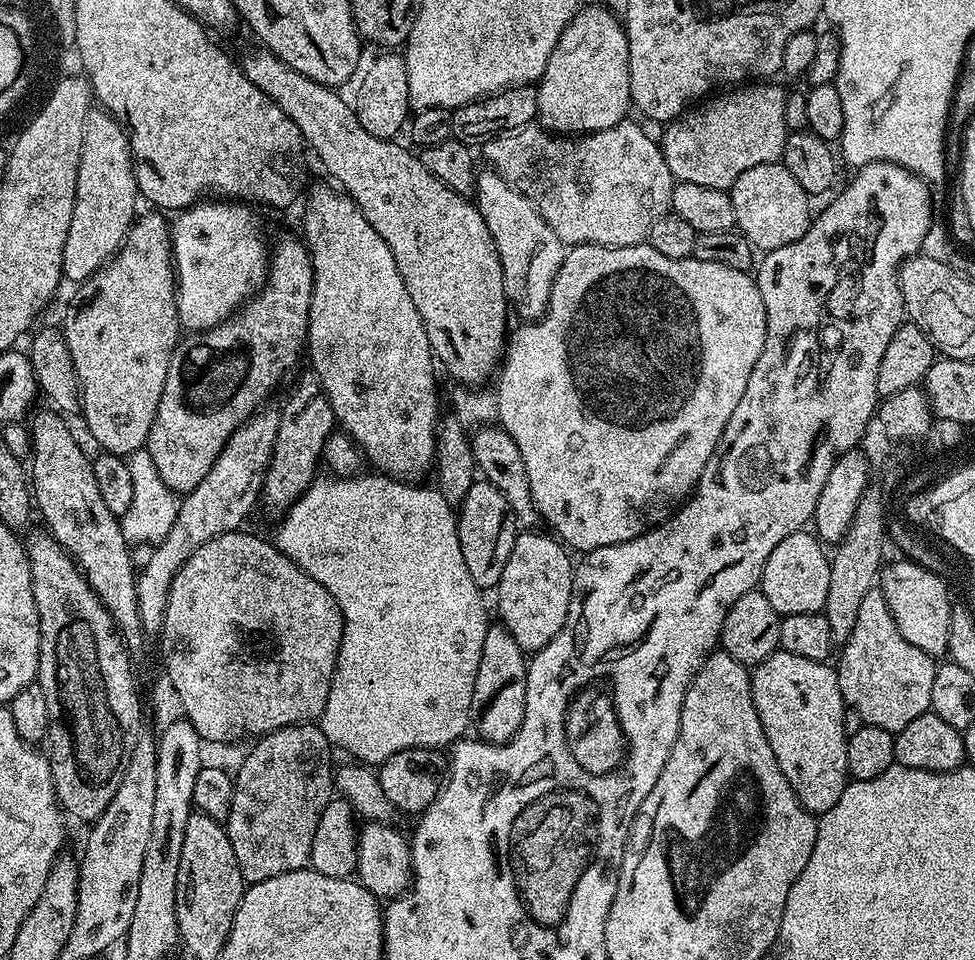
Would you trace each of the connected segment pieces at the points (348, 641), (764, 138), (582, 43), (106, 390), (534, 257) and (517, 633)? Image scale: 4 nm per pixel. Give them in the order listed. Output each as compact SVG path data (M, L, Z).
M357 474L355 476L336 476L335 478L328 478L332 480L317 479L312 487L305 490L300 497L292 504L287 512L283 513L280 525L276 528L276 536L274 535L274 543L276 549L282 554L286 554L286 558L290 558L290 562L294 562L306 574L310 574L310 578L314 578L314 582L318 582L322 586L326 586L326 590L330 590L330 594L334 598L334 602L338 602L338 606L342 610L342 618L344 619L344 633L342 634L342 642L340 649L336 655L336 669L332 675L330 682L330 694L326 698L326 706L323 714L318 718L320 729L326 734L329 745L337 746L341 744L346 751L349 752L349 757L355 758L357 761L363 762L369 766L379 766L384 761L389 760L394 754L398 754L402 750L410 750L411 748L431 748L433 750L443 749L445 746L451 746L465 735L464 732L469 731L470 717L472 715L472 699L474 698L474 678L478 674L478 662L482 658L482 642L486 638L486 630L490 623L490 617L484 613L484 596L485 593L474 582L474 578L470 578L470 570L466 570L466 562L462 558L462 546L458 542L458 534L456 533L456 517L457 513L454 511L453 505L446 502L446 498L442 498L442 494L435 486L428 486L428 488L419 488L421 485L416 482L405 482L397 480L391 476L383 474L371 474L372 476L364 476L365 474Z
M748 82L743 86L733 87L725 91L728 92L725 96L720 96L717 100L709 99L671 121L664 129L662 147L673 181L685 180L695 182L698 186L714 186L728 190L738 178L738 174L746 174L750 166L777 163L784 155L784 143L790 131L786 122L788 92L772 83L776 82Z
M599 3L581 7L579 14L562 30L562 38L546 62L546 70L540 75L536 88L536 111L539 123L553 134L587 134L613 128L629 115L633 107L630 94L630 54L628 33L624 30L621 17Z
M148 211L145 216L140 214L133 219L115 256L95 276L77 287L80 288L76 292L80 305L66 313L62 323L66 346L70 346L70 358L80 383L84 424L103 451L123 458L147 445L148 428L156 417L162 386L166 384L166 370L182 332L180 319L176 317L170 224L167 219L163 220L159 211Z
M480 170L476 173L474 203L486 222L486 230L490 230L490 238L496 244L498 258L502 262L502 286L506 290L506 298L511 311L515 315L517 312L521 316L519 318L521 321L540 320L548 308L556 275L560 272L566 255L566 246L558 238L558 234L554 234L554 230L550 230L550 226L542 218L542 214L536 209L534 202L530 202L530 198L526 198L518 189L510 186L510 182L506 182L506 178L499 176L495 170L487 171Z
M524 530L517 535L514 550L510 558L506 558L506 570L502 570L502 578L494 589L496 608L500 611L499 623L503 624L506 630L510 630L514 642L518 642L518 646L528 654L535 654L545 648L558 634L558 630L562 630L572 597L574 571L574 560L568 557L569 549L555 535L547 531L532 531L536 530Z

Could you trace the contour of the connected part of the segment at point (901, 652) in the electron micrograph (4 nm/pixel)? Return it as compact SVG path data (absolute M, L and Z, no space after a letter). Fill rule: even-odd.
M879 587L870 590L858 606L858 619L850 638L842 645L840 664L835 665L838 686L849 709L861 715L863 723L873 724L890 733L897 733L910 726L914 718L932 707L930 690L934 690L934 674L937 661L926 650L910 646L902 638L902 630L890 614L883 591Z

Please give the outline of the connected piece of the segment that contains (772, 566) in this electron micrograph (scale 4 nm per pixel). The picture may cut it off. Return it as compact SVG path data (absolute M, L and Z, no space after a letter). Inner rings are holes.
M801 530L782 538L782 542L774 546L770 558L766 558L758 591L764 595L766 602L770 602L770 606L774 606L780 617L824 611L826 594L830 591L832 561L823 547L825 545L811 531Z

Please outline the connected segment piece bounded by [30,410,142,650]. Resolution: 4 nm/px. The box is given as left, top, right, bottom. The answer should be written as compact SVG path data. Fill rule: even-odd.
M55 411L40 412L30 423L30 487L34 497L38 516L44 519L43 527L52 533L68 555L76 561L76 567L88 579L88 584L96 592L96 597L104 604L104 608L112 615L112 621L127 647L135 650L142 641L142 629L138 618L138 596L136 594L137 569L132 569L130 545L124 540L120 521L110 514L106 502L102 502L102 494L98 494L98 482L94 482L94 470L89 453L80 449L78 441L72 437L72 432L63 424L61 417Z

